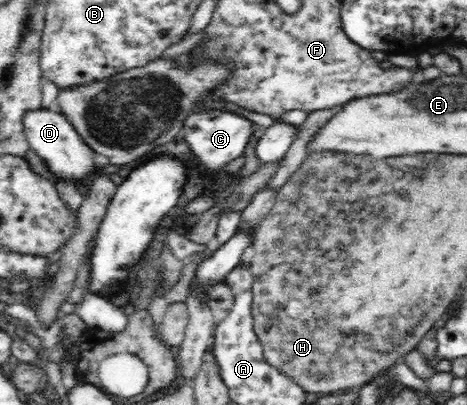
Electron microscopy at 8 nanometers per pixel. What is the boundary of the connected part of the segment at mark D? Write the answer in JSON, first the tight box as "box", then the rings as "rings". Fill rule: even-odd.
{"box":[23,108,102,183],"rings":[[[44,108],[28,112],[23,117],[25,139],[30,149],[34,150],[42,158],[48,169],[68,181],[82,183],[95,178],[96,160],[102,159],[94,155],[91,147],[83,140],[66,116],[61,113],[52,113]]]}

